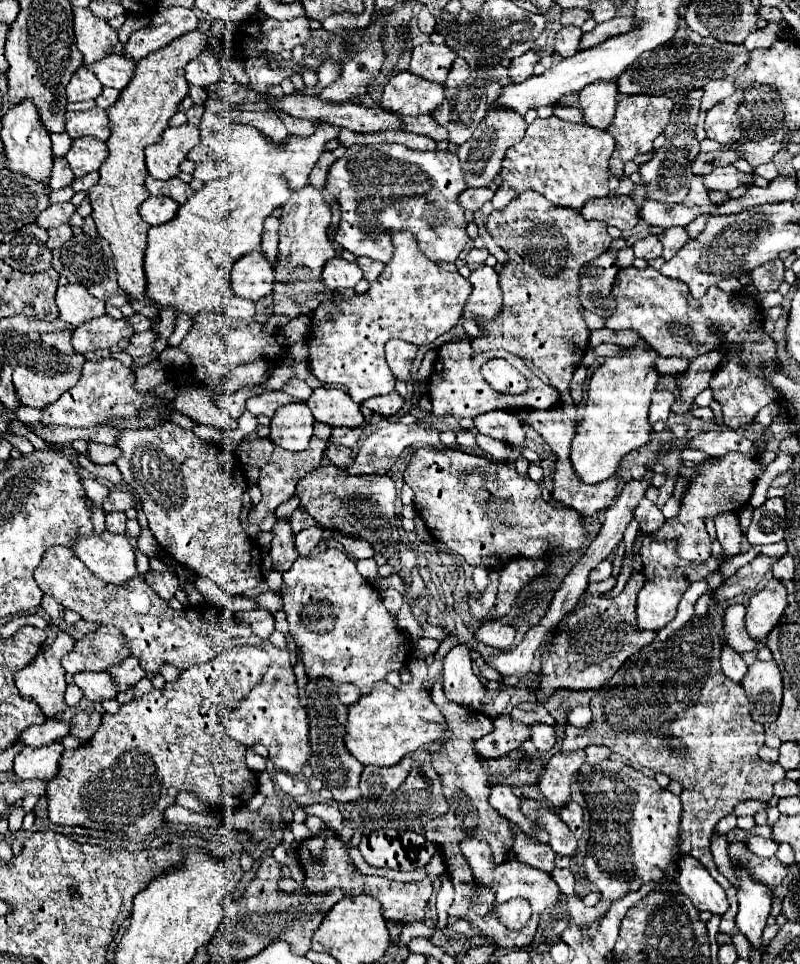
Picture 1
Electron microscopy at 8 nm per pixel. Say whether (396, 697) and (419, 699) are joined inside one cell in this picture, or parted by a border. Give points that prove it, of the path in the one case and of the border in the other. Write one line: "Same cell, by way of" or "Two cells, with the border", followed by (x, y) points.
Same cell, by way of (404, 696)

